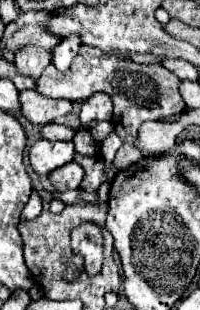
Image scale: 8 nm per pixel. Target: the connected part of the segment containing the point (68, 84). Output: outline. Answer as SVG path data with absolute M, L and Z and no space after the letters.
M81 47L69 71L61 73L53 65L47 65L43 75L37 79L37 91L53 99L87 99L97 91L105 91L115 105L115 117L119 117L119 129L115 133L123 143L135 145L139 135L139 125L145 121L163 121L167 117L177 117L183 113L183 97L179 85L173 81L179 79L173 71L163 65L145 65L135 63L125 57L115 57L99 51L97 47Z

